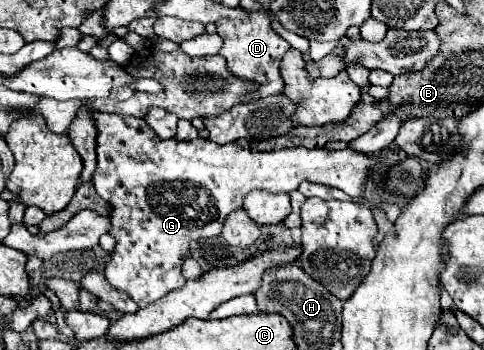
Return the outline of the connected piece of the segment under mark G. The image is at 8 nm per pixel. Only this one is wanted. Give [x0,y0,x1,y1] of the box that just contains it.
[93,114,375,308]

